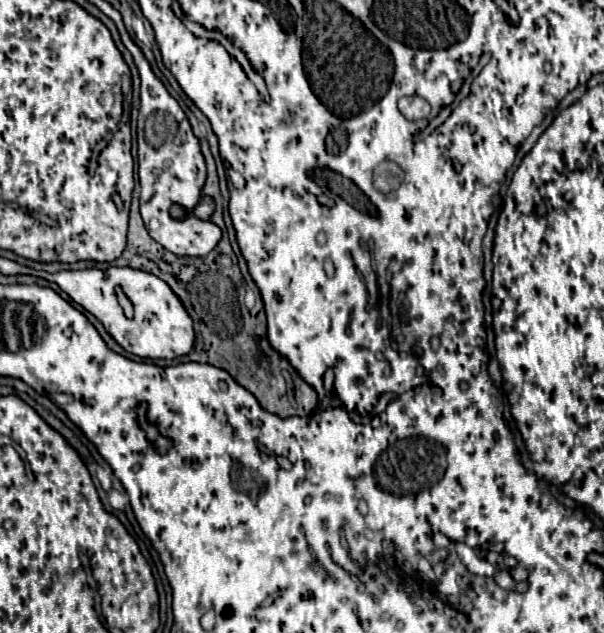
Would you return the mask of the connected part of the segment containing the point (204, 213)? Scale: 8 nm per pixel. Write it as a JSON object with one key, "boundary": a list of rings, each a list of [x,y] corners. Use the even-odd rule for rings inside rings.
{"boundary":[[[202,198],[202,200],[198,202],[198,206],[196,206],[194,214],[196,214],[198,218],[206,220],[206,218],[212,214],[212,210],[214,210],[214,204],[212,204],[212,200],[210,200],[210,198]]]}

